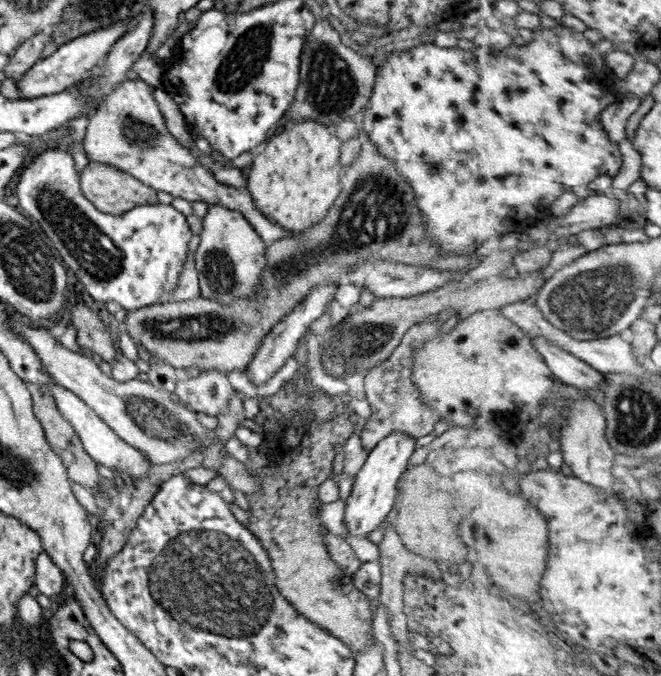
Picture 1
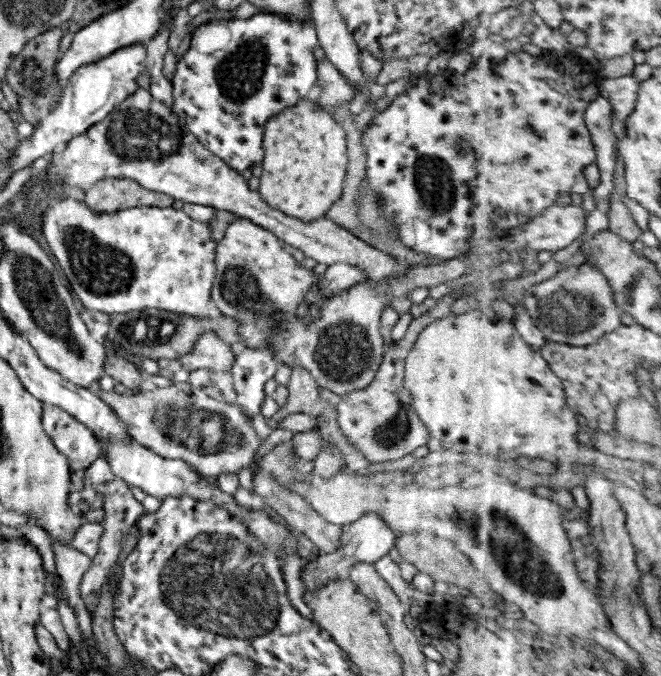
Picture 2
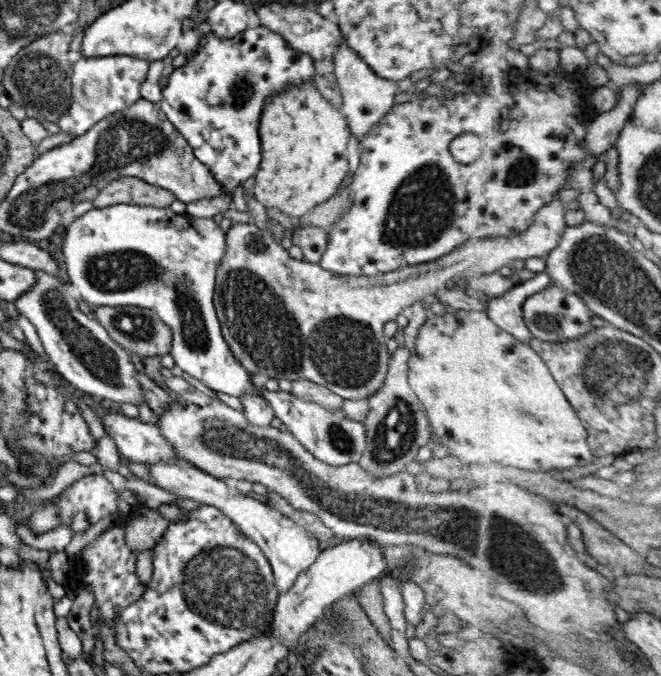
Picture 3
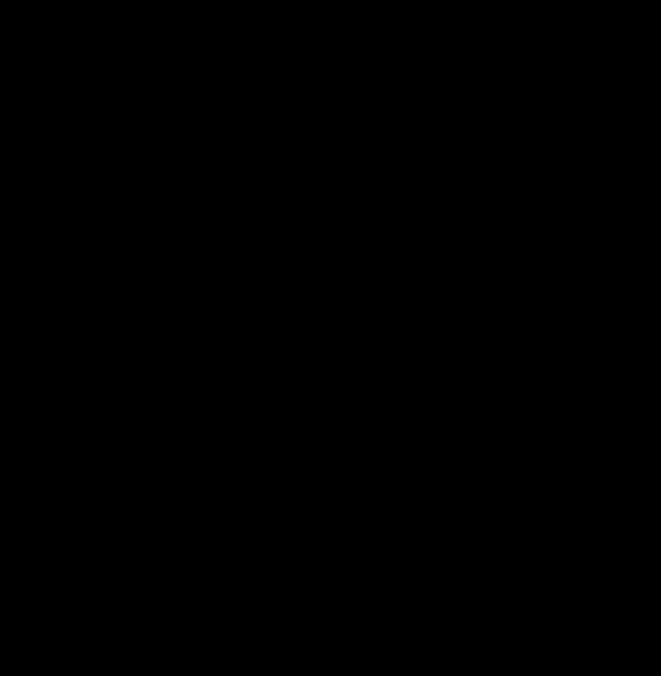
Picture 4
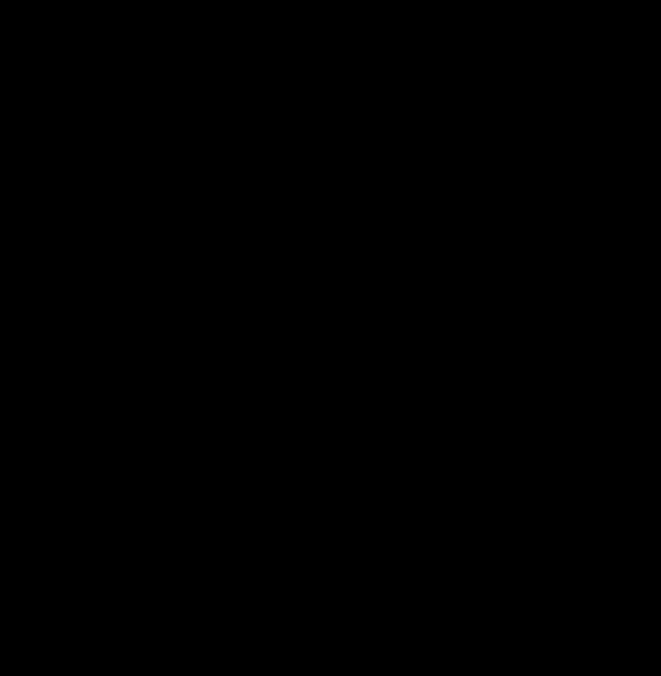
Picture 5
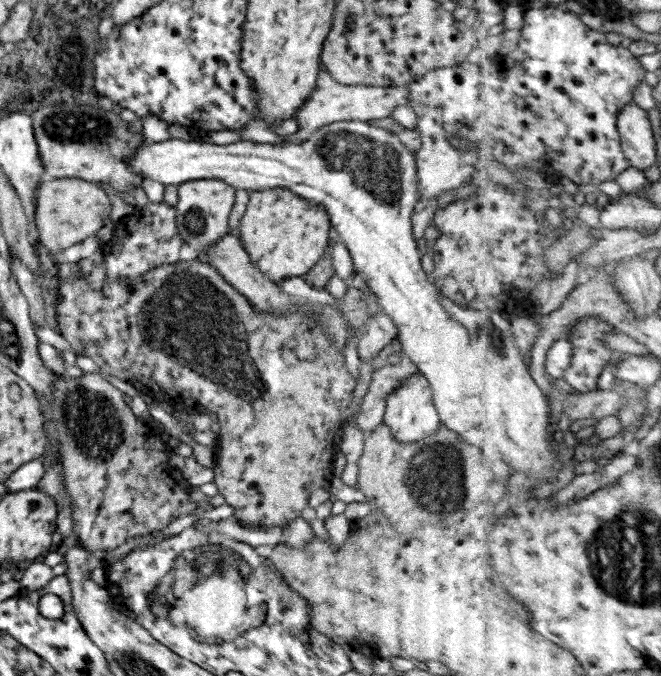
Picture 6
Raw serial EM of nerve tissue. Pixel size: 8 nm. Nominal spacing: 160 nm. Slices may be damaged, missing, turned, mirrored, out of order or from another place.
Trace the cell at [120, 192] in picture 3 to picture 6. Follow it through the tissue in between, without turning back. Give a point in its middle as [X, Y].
[67, 211]

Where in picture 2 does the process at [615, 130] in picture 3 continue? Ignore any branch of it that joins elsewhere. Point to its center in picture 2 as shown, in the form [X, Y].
[623, 93]

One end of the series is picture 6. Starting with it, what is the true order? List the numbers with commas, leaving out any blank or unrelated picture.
6, 1, 2, 3

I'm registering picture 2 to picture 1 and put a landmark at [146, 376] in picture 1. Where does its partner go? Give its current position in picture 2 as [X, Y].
[152, 377]

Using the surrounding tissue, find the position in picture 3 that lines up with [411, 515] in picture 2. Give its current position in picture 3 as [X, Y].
[409, 522]

